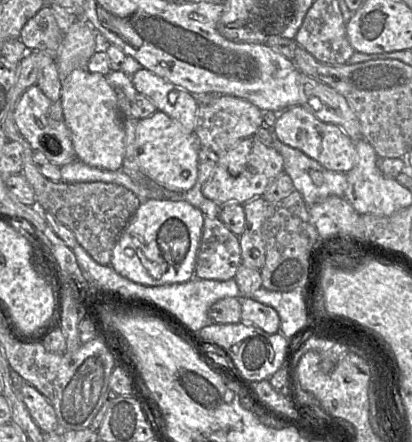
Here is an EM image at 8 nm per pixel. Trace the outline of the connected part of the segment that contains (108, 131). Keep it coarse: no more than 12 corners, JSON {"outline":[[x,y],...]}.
{"outline":[[76,68],[60,96],[77,160],[121,169],[124,129],[106,76]]}

